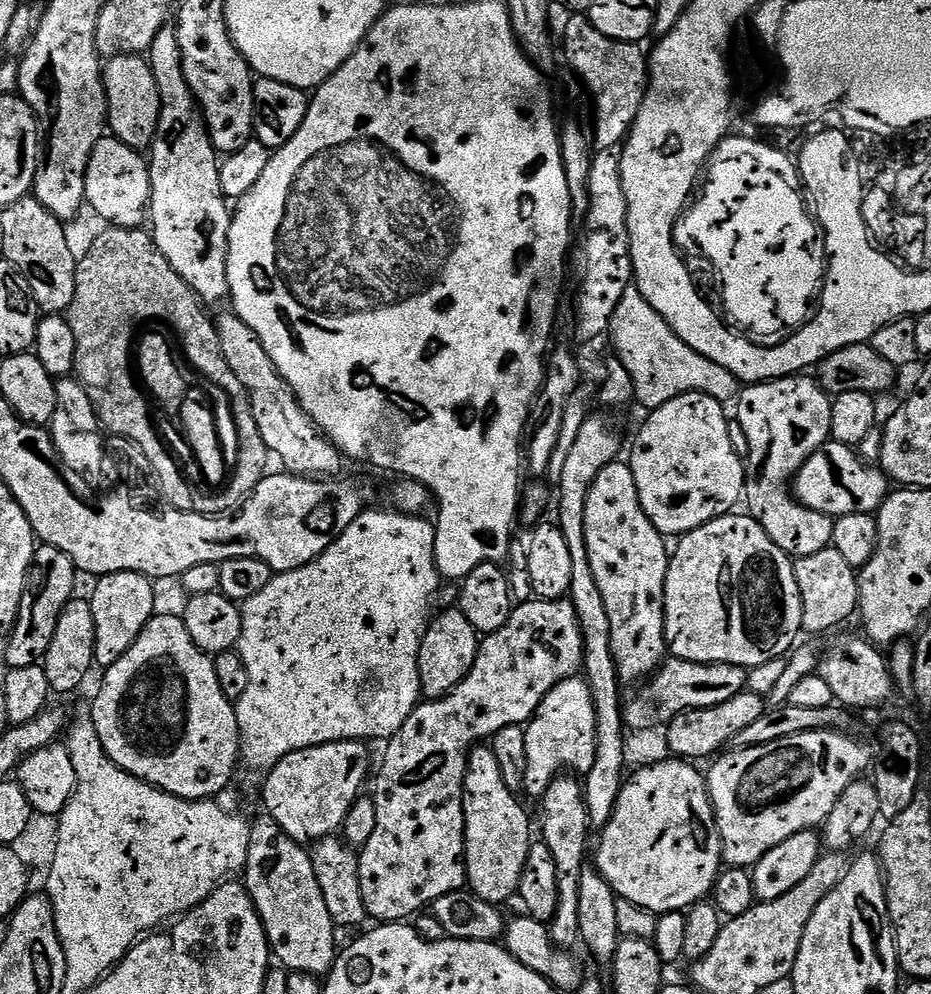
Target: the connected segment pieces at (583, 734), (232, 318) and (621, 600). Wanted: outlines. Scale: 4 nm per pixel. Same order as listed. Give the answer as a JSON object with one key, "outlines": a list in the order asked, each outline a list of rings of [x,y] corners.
{"outlines":[[[[579,675],[558,682],[542,698],[538,710],[524,728],[526,738],[526,778],[523,791],[543,797],[553,778],[565,770],[586,774],[594,766],[596,749],[596,711],[587,680]]],[[[227,310],[219,317],[215,317],[217,334],[220,336],[222,354],[228,366],[234,370],[235,377],[242,382],[246,390],[249,392],[250,409],[254,414],[254,419],[258,424],[258,430],[262,434],[263,440],[269,453],[273,457],[276,456],[284,463],[283,471],[294,476],[311,476],[313,478],[336,478],[341,475],[340,472],[346,465],[345,457],[341,456],[339,450],[329,442],[324,433],[312,423],[312,420],[300,409],[300,404],[296,401],[296,396],[290,390],[290,386],[280,377],[278,370],[270,358],[266,354],[266,350],[262,346],[262,342],[258,342],[258,336],[254,334],[254,330],[250,330],[250,326],[246,326],[246,322],[242,322],[242,318],[238,318],[235,311]]],[[[620,463],[606,465],[588,491],[586,550],[594,582],[598,582],[602,602],[606,602],[610,646],[618,674],[621,681],[640,682],[651,677],[666,656],[664,587],[670,548],[642,510],[631,467]]]]}

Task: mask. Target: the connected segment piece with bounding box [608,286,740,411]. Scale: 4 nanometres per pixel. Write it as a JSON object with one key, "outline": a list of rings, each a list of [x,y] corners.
{"outline":[[[629,286],[618,302],[609,324],[608,338],[612,340],[613,352],[620,364],[631,376],[633,397],[652,411],[684,393],[702,393],[723,404],[735,401],[740,383],[728,370],[710,362],[671,330],[668,323],[642,298],[635,286]]]}

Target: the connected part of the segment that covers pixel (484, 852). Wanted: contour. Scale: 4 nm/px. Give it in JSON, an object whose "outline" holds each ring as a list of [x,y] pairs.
{"outline":[[[473,747],[464,776],[464,875],[475,896],[497,906],[519,893],[522,866],[526,866],[526,854],[534,843],[533,821],[528,821],[527,810],[516,799],[517,793],[502,782],[494,750]]]}

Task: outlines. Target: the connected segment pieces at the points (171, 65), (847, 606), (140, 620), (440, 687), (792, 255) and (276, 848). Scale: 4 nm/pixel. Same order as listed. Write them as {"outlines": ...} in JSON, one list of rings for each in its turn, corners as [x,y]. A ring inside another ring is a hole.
{"outlines":[[[[166,26],[158,30],[158,38],[154,38],[154,42],[149,46],[146,59],[154,74],[156,89],[160,95],[160,117],[148,160],[152,191],[148,203],[150,224],[152,220],[150,235],[158,250],[162,250],[166,262],[170,262],[170,266],[174,266],[176,273],[191,286],[201,305],[220,304],[223,300],[225,303],[230,296],[226,262],[228,261],[228,231],[232,225],[233,213],[230,211],[229,201],[225,200],[222,194],[218,153],[212,144],[208,126],[204,123],[204,113],[200,111],[196,95],[186,82],[182,50],[176,37],[175,27]]],[[[831,546],[818,550],[818,554],[810,554],[809,556],[799,557],[794,563],[794,578],[798,578],[798,594],[802,594],[802,629],[807,632],[832,632],[839,624],[847,622],[851,616],[857,615],[860,606],[860,577],[857,569],[850,566],[850,562],[846,562],[846,558],[842,558],[842,554],[838,554],[838,550]]],[[[119,572],[101,576],[95,581],[96,589],[90,595],[94,610],[94,664],[103,670],[114,666],[130,646],[142,634],[142,630],[157,615],[156,592],[153,581],[137,572]]],[[[449,607],[440,613],[442,614],[437,620],[435,617],[427,625],[418,650],[420,691],[429,700],[438,700],[447,692],[454,691],[470,674],[480,649],[481,637],[474,630],[474,626],[470,626],[466,614],[462,614],[459,607]]],[[[750,140],[746,144],[744,171],[738,170],[734,164],[726,168],[715,164],[711,165],[712,170],[707,171],[708,181],[704,184],[700,201],[697,204],[695,201],[683,217],[682,232],[696,243],[697,250],[716,267],[720,284],[724,287],[723,311],[726,316],[728,311],[727,319],[737,329],[756,338],[784,338],[800,331],[820,303],[820,294],[824,291],[826,253],[822,233],[806,203],[800,173],[794,161],[779,156],[771,143]]],[[[261,816],[249,827],[247,866],[244,871],[244,885],[263,920],[269,949],[273,957],[287,971],[310,973],[324,976],[331,971],[338,955],[336,935],[338,930],[330,918],[326,898],[314,873],[311,853],[296,840],[289,838],[281,827],[269,816]]]]}

